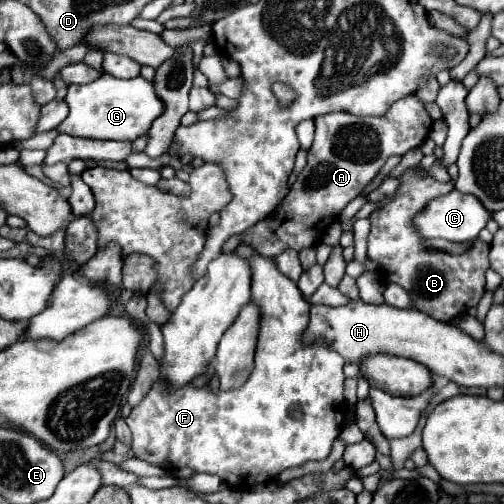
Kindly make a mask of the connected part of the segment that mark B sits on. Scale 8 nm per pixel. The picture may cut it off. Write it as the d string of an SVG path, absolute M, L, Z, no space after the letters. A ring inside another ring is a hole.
M407 171L401 177L401 185L391 197L387 205L373 211L371 233L367 237L369 243L369 259L375 261L385 275L387 283L397 283L411 295L411 305L437 321L451 321L455 317L465 315L471 307L477 307L479 299L485 293L485 271L489 269L489 245L481 239L475 239L473 247L463 255L449 255L443 251L427 251L423 247L423 239L411 227L411 215L417 215L425 209L425 205L445 195L453 189L453 183L439 183L431 175L423 179Z

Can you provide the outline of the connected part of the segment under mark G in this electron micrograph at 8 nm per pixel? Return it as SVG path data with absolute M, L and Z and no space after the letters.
M101 73L99 79L85 85L69 85L65 103L69 107L69 115L57 127L57 131L99 141L135 141L135 137L145 135L151 129L151 123L165 111L153 83L145 81L143 77L117 79L109 73Z

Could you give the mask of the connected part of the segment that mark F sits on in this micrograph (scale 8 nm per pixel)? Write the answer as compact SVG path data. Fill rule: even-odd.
M253 253L247 261L253 275L251 301L261 311L255 369L251 371L247 383L241 389L213 393L207 387L195 389L193 385L171 391L167 383L159 379L127 417L129 429L133 431L131 447L137 459L151 461L167 471L189 467L197 473L211 473L241 491L257 483L267 483L289 467L329 457L333 441L341 433L345 419L340 407L344 400L343 359L339 359L335 351L327 351L323 343L303 343L303 339L299 339L299 335L303 335L303 327L307 327L309 303L303 299L299 287L275 267L273 259Z

